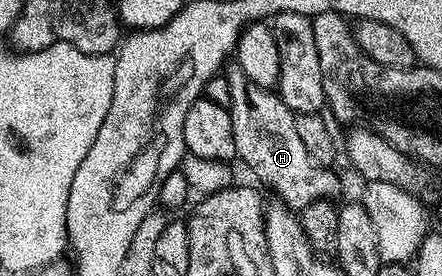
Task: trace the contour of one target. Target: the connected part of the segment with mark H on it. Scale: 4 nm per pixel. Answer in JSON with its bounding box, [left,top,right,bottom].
[226,65,339,209]

